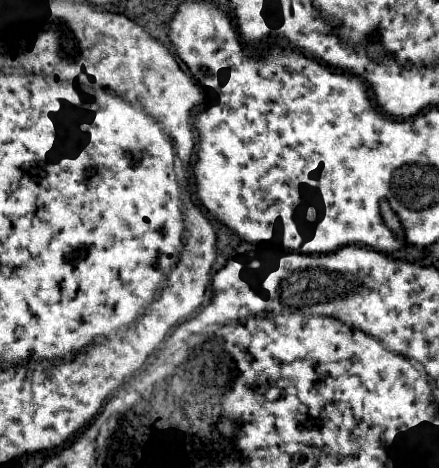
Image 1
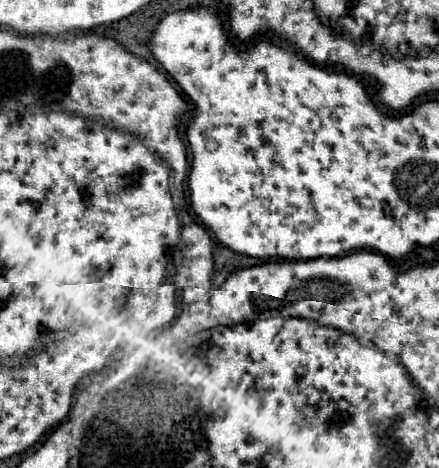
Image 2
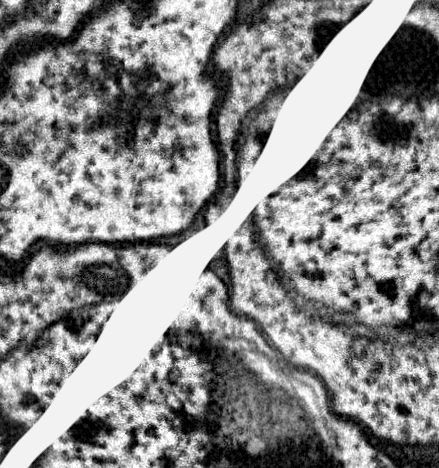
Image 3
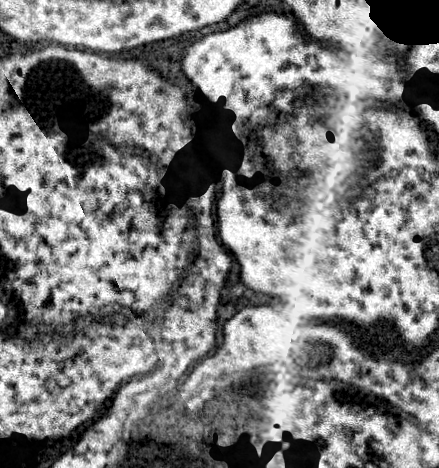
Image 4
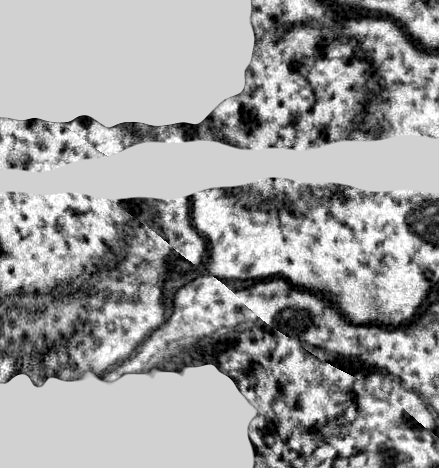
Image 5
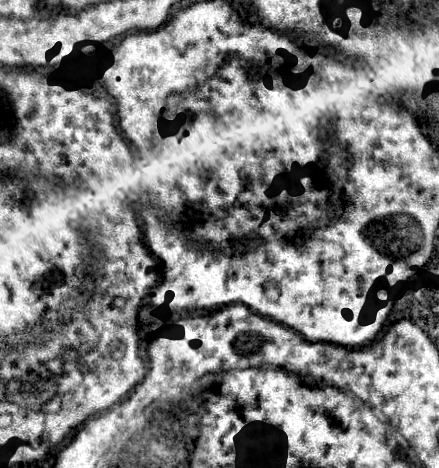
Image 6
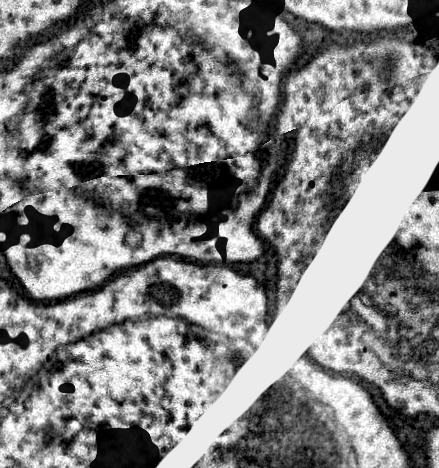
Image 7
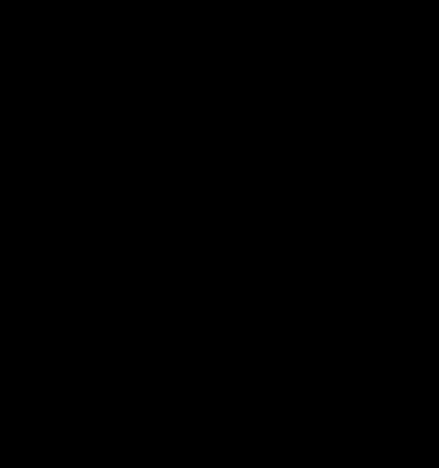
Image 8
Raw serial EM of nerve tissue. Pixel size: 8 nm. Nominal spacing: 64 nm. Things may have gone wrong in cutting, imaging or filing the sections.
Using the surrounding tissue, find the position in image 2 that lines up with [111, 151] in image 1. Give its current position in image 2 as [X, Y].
[110, 173]

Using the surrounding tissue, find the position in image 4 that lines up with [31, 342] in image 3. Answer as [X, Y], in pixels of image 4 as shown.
[399, 414]

